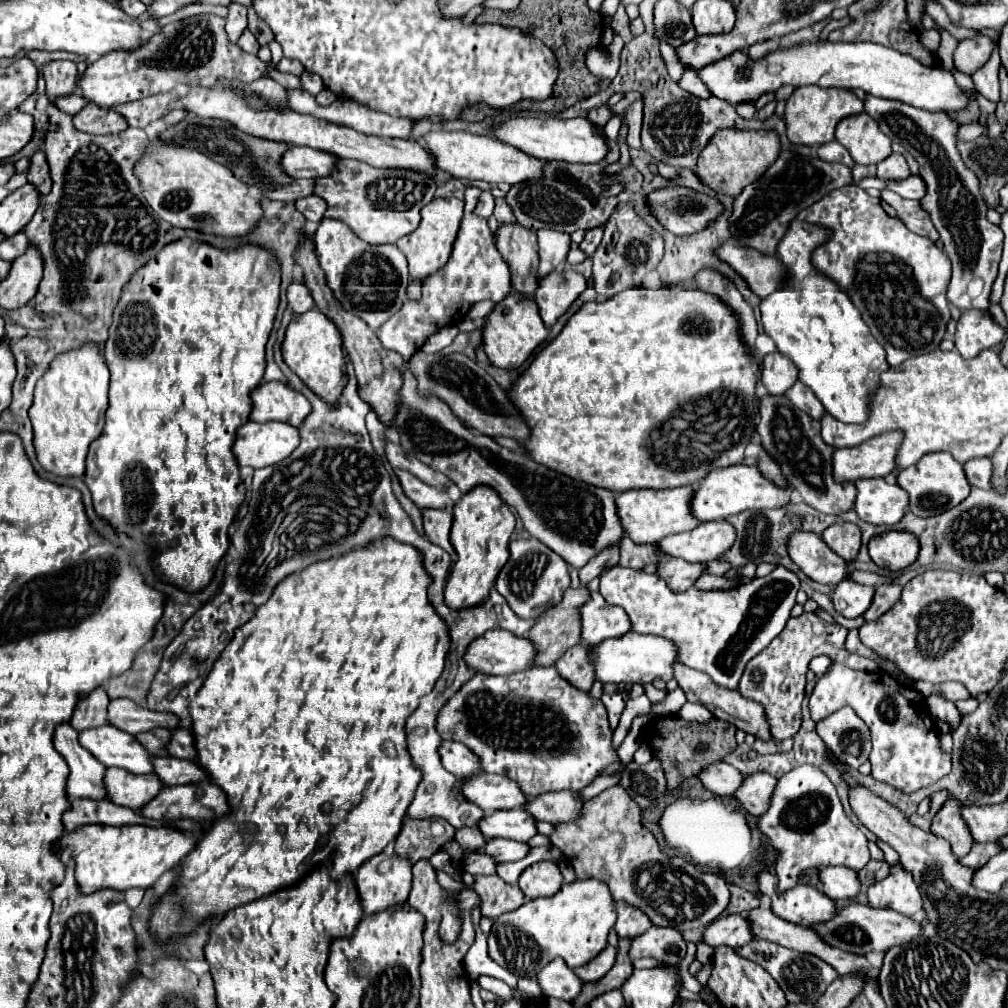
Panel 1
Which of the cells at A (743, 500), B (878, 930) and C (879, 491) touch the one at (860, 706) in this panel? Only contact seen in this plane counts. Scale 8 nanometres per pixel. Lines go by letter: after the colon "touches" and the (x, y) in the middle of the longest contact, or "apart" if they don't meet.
A: apart
B: apart
C: apart

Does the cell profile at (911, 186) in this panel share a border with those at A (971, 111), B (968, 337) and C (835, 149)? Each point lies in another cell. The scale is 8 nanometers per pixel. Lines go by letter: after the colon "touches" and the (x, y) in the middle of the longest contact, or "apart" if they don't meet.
A: apart
B: apart
C: apart

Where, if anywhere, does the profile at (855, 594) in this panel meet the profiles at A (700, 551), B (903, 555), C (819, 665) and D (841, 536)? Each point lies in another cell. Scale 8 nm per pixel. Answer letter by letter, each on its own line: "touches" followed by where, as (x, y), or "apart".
A: apart
B: apart
C: apart
D: apart

